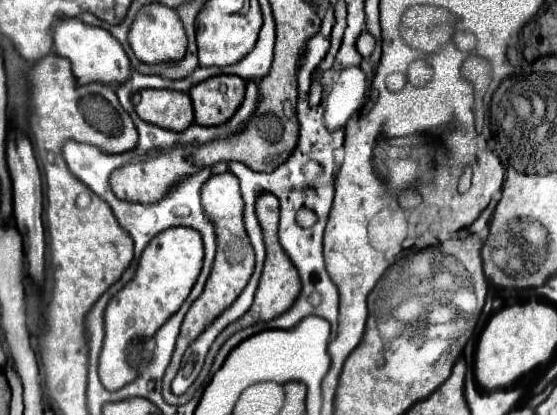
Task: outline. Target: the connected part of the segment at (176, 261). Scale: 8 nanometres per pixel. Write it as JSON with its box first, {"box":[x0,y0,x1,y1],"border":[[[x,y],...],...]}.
{"box":[99,227,203,391],"border":[[[171,227],[157,235],[139,261],[133,281],[123,287],[105,309],[105,341],[99,359],[99,377],[103,387],[117,391],[123,385],[131,383],[139,369],[129,363],[129,345],[137,339],[149,341],[157,329],[179,311],[187,295],[191,293],[203,267],[203,239],[201,233],[191,227]]]}

